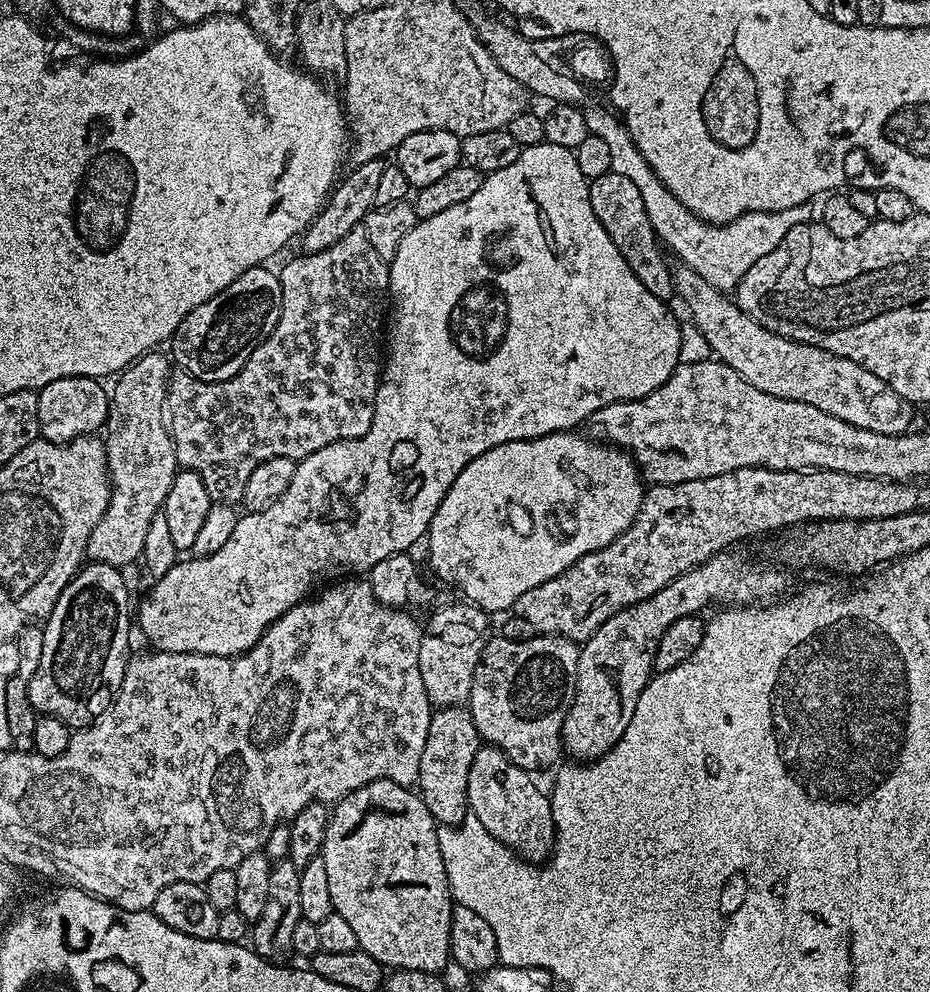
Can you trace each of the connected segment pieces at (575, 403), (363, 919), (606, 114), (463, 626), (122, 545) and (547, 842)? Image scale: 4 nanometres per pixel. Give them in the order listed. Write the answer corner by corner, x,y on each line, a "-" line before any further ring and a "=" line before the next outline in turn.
545,142
535,144
529,148
521,148
518,158
514,161
514,166
506,166
502,170
487,173
482,186
478,186
478,191
470,198
466,198
466,202
458,202
458,206
450,206
450,210
442,210
442,214
434,214
434,218
417,219
416,225
412,227
410,234
406,234
406,238
402,238
394,258
390,261
388,290
391,311
392,308
396,311
396,325
392,328
392,341
389,344
387,341
386,344
386,359
382,364
380,383
376,385
376,405
374,406
374,418
370,422
370,430
366,430
366,434
362,434
353,440
335,440
330,446
322,446
322,450
299,460
294,470
294,478
290,478
290,486
286,486
284,493
274,502
270,502
270,506
260,508
257,512
248,512
241,515
234,526
234,534
230,534
230,538
227,539
224,546
214,550
214,554
209,556
187,558
188,560
181,559
173,568
166,570
166,574
155,577
153,584
156,585
149,590
148,597
140,604
140,628
144,631
145,638
152,643
149,645
155,651
193,652
203,656
241,656
244,652
250,651
264,637
264,632
278,618
282,618
282,614
289,612
295,604
301,604
304,600
309,599
310,593
313,591
311,588
315,584
324,586
329,582
339,581
336,580
339,576
348,576
344,578
363,577
371,572
374,566
378,566
378,562
382,562
382,558
390,558
390,554
408,552
419,540
421,543
427,537
430,522
434,518
442,498
446,498
454,478
458,478
458,474
462,474
464,467
470,462
474,462
474,458
486,454
486,450
515,440
533,440
550,432
567,432
583,425
588,417
593,416
598,410
602,410
602,406
610,406
623,400
642,400
654,390
658,390
662,386
662,382
666,382
666,378
670,378
670,374
674,374
677,364
681,363
679,358
681,321
676,321
675,314
668,309
669,305
665,301
654,298
654,294
650,294
650,290
646,290
646,286
642,286
642,282
638,282
638,278
634,278
634,270
630,270
630,266
626,266
626,258
622,258
622,254
618,254
618,246
614,246
614,242
610,242
610,234
606,234
606,230
602,230
602,222
598,222
598,218
594,214
594,206
590,206
588,179
584,177
578,166
575,151
566,146
554,146
=
375,780
366,786
362,786
356,792
346,794
337,800
331,809
326,826
326,838
320,851
322,862
326,862
326,878
330,885
330,902
332,910
350,925
360,943
359,949
370,955
371,958
388,970
402,971
424,971
443,973
443,968
450,964
452,947
450,946
450,922
452,921
452,909
454,901
452,892
448,889
446,878
446,866
442,862
442,850
438,850
438,825
430,810
426,810
424,799
420,797
411,787
390,782
389,780
=
602,106
586,108
583,113
589,135
601,138
609,147
611,172
624,175
637,187
651,228
656,231
656,237
661,243
670,252
672,250
685,267
694,270
715,289
723,292
733,291
746,271
760,258
776,249
790,229
796,225
807,224
813,219
811,203
800,203
780,211
747,212
728,224
712,225
698,219
692,211
682,206
678,198
674,198
674,194
670,194
662,186
661,180
650,170
649,164
634,146
623,121
609,107
=
453,602
437,607
423,625
418,650
418,670
422,670
422,686
428,695
428,701
436,708
455,708
468,699
474,670
480,661
480,655
489,639
489,613
467,602
=
153,350
147,352
145,356
139,356
133,364
128,365
115,377
116,385
111,385
110,388
106,431
102,439
108,463
108,483
112,485
112,493
98,526
94,526
90,534
86,553
87,559
97,564
125,566
124,564
137,563
140,560
142,545
146,542
146,530
150,528
154,514
163,509
166,494
170,494
170,486
178,471
174,442
171,434
168,433
168,425
164,418
164,399
168,393
170,360
165,353
165,357
162,353
163,351
=
481,746
470,762
470,778
466,782
468,791
468,811
486,826
486,830
498,842
512,849
517,856
528,862
540,862
551,853
556,838
556,827
552,817
552,802
547,791
535,784
533,773
522,770
510,762
510,758
501,750
491,746

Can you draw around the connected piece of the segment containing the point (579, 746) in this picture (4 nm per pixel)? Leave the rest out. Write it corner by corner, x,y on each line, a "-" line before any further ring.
725,550
670,581
666,587
658,590
658,594
639,600
636,604
618,610
618,614
606,618
606,622
598,626
595,634
579,645
576,692
567,705
568,713
560,731
563,751
567,755
569,752
576,760
584,760
583,762
591,762
607,754
619,742
622,734
626,734
626,726
630,726
630,718
634,718
634,706
638,706
640,692
654,675
652,656
656,652
656,642
662,638
665,630
674,622
678,622
678,618
703,613
702,610
707,604
752,606
757,602
775,601
784,588
784,576
779,572
781,569
776,568
767,568
764,564
743,560
736,550

